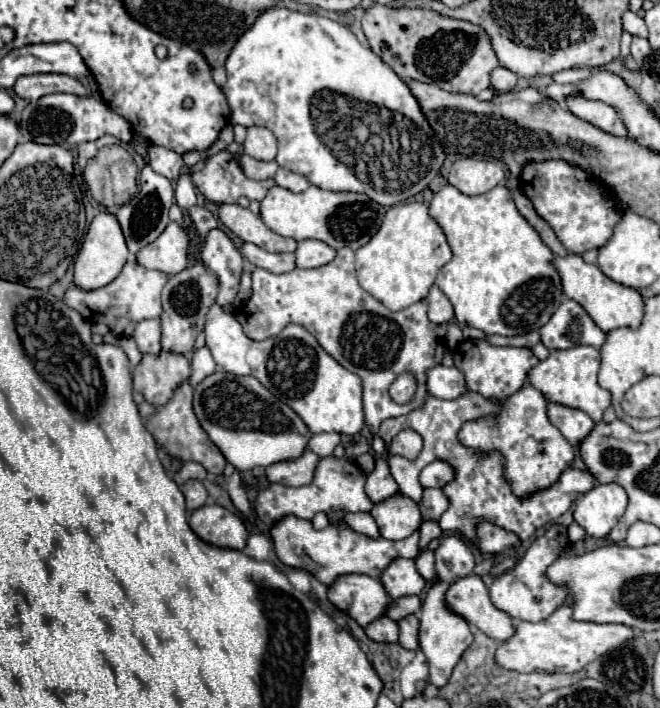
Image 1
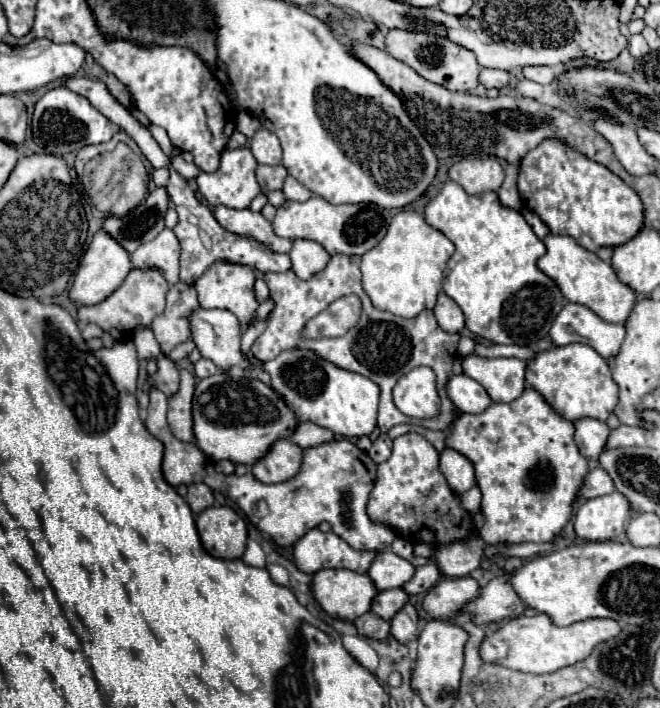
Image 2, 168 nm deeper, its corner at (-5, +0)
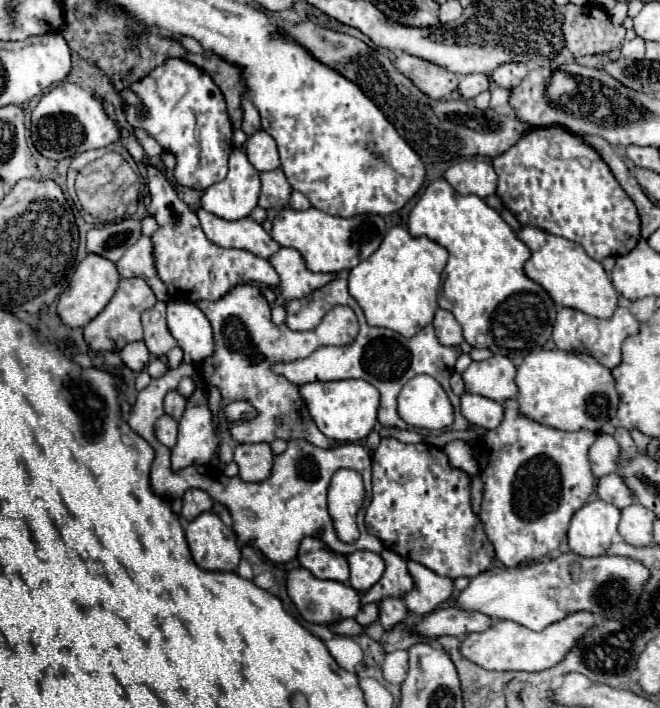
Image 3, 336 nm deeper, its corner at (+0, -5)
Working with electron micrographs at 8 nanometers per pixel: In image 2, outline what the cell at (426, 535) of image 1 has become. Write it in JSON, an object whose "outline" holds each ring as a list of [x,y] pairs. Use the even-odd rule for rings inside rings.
{"outline":[[[387,549],[387,551],[377,553],[367,575],[371,577],[373,583],[377,583],[377,591],[383,591],[383,589],[393,589],[393,587],[403,587],[413,577],[413,571],[415,567],[407,559]]]}

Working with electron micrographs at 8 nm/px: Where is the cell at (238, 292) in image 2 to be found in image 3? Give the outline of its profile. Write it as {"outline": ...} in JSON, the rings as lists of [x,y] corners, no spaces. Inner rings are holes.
{"outline":[[[238,284],[228,290],[220,300],[194,302],[210,320],[214,328],[216,354],[200,364],[198,374],[208,386],[218,386],[222,400],[248,400],[258,410],[258,416],[250,422],[238,422],[230,428],[230,436],[236,442],[268,442],[276,438],[304,438],[314,446],[330,448],[336,442],[326,438],[312,422],[302,398],[298,396],[298,386],[270,370],[272,362],[290,362],[310,356],[320,346],[342,346],[350,344],[358,334],[358,320],[350,306],[334,306],[314,330],[292,332],[286,324],[274,326],[270,320],[270,304],[252,284]]]}

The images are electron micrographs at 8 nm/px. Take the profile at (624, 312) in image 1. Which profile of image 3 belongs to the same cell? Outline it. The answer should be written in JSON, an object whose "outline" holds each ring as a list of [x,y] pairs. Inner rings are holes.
{"outline":[[[522,226],[518,238],[532,250],[530,260],[524,264],[526,276],[538,282],[552,296],[556,304],[582,310],[584,314],[596,318],[610,318],[614,314],[614,310],[618,308],[618,292],[614,290],[602,264],[590,258],[582,250],[582,246],[562,236],[552,236],[544,230],[530,228],[530,226]]]}

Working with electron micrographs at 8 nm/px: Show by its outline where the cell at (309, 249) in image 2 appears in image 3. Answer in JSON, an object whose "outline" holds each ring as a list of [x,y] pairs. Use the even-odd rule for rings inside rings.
{"outline":[[[280,248],[270,258],[270,264],[276,268],[282,286],[282,292],[272,306],[283,305],[286,298],[304,298],[332,278],[330,274],[314,274],[306,270],[306,260],[294,248]]]}

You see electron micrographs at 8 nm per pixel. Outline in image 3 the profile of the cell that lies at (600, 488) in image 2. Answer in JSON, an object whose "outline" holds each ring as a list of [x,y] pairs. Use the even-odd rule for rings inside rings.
{"outline":[[[608,474],[608,476],[598,478],[596,494],[598,494],[600,500],[610,502],[610,504],[614,504],[618,508],[626,508],[626,506],[634,504],[632,492],[628,490],[628,486],[624,484],[624,480],[618,474]]]}

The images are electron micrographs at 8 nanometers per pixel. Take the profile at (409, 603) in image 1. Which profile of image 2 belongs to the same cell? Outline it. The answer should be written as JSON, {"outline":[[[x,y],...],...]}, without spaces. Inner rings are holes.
{"outline":[[[387,589],[387,591],[379,591],[377,597],[373,599],[371,605],[371,613],[379,615],[381,619],[389,621],[405,603],[407,603],[407,593],[403,589]]]}

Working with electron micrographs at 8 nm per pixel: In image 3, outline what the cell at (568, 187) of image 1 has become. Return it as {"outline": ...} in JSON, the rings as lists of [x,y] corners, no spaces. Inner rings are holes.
{"outline":[[[532,128],[508,152],[492,158],[492,166],[498,174],[498,196],[522,226],[540,228],[548,234],[572,240],[580,244],[594,260],[602,260],[606,256],[624,256],[638,244],[640,218],[634,202],[616,182],[598,152],[578,136],[572,136],[566,128]]]}

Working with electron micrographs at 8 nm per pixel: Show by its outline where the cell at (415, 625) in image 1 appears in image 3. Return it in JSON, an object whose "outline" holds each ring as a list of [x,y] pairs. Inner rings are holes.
{"outline":[[[384,598],[380,600],[380,624],[384,626],[384,630],[392,630],[398,622],[402,622],[406,618],[408,610],[406,604],[402,602],[402,598]]]}

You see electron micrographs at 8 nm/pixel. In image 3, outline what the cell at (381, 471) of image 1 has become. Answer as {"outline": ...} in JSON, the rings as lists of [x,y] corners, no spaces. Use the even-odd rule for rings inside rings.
{"outline":[[[382,438],[372,456],[372,502],[366,508],[366,530],[386,544],[392,552],[406,560],[414,560],[434,570],[440,576],[474,578],[484,572],[494,560],[494,548],[484,534],[482,522],[470,508],[470,480],[468,474],[448,464],[442,448],[430,444],[404,444],[396,438]]]}

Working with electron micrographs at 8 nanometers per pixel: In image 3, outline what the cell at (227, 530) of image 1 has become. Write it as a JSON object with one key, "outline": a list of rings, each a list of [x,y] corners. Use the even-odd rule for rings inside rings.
{"outline":[[[202,512],[186,528],[194,562],[204,570],[234,572],[242,554],[236,534],[214,512]]]}

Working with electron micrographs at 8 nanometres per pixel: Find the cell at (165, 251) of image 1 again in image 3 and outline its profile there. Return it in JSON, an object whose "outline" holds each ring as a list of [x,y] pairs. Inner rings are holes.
{"outline":[[[142,236],[130,250],[126,250],[126,254],[116,262],[116,268],[122,278],[144,278],[158,300],[170,300],[166,284],[158,278],[158,272],[154,270],[154,244],[150,242],[150,236]]]}

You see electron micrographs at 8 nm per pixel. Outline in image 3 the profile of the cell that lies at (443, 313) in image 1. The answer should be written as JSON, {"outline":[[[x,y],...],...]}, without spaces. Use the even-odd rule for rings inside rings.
{"outline":[[[438,308],[432,326],[434,326],[434,330],[436,330],[438,340],[440,340],[444,346],[460,346],[460,344],[464,342],[462,326],[458,324],[458,320],[456,320],[448,310]]]}

